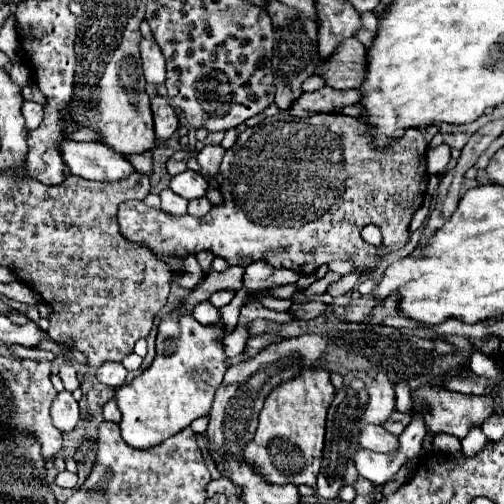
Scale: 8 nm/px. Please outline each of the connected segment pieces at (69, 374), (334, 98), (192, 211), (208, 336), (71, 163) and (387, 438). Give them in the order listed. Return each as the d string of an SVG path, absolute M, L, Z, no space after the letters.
M66 360L66 362L62 364L62 368L60 368L58 376L62 378L62 382L64 382L64 388L66 388L66 390L74 392L76 388L80 388L80 378L78 378L78 374L76 374L76 370L74 370L72 362L68 362L68 360Z
M324 86L316 92L304 92L298 100L296 106L292 106L292 114L294 116L314 116L314 114L330 114L336 108L346 108L352 104L360 102L362 92L356 90L334 90L330 86Z
M206 196L194 198L194 200L190 200L190 204L188 204L188 214L190 214L190 216L196 216L196 218L208 214L210 210L212 210L212 204L210 204L210 200L208 200Z
M166 314L158 326L156 358L132 380L130 386L118 388L114 400L122 412L122 438L134 448L148 448L160 444L180 428L190 426L192 420L206 416L216 390L228 370L224 344L226 324L202 326L194 316Z
M64 140L60 146L64 164L74 176L86 180L102 180L114 182L128 178L136 168L122 154L114 152L110 146L102 142L74 142Z
M364 426L364 434L360 434L360 446L372 452L392 454L398 450L398 436L390 434L382 426Z

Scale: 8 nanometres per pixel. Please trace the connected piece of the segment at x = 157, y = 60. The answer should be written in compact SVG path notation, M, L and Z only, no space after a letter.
M142 38L140 42L140 54L142 54L142 68L146 82L160 86L166 80L166 62L152 38Z

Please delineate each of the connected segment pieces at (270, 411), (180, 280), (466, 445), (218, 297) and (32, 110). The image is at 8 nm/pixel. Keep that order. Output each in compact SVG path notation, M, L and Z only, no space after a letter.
M322 368L304 370L304 374L282 382L266 398L260 412L258 430L248 444L246 462L268 484L306 484L316 486L316 476L322 462L326 414L332 404L336 388L330 382L330 374Z
M188 256L188 258L184 260L184 268L186 268L186 270L184 270L182 274L174 274L174 284L184 286L184 288L190 290L196 286L198 280L204 280L204 272L202 272L200 264L196 262L196 256Z
M472 430L472 434L468 434L462 440L462 454L466 458L476 456L480 450L484 450L484 446L488 444L488 438L482 434L482 430Z
M218 290L218 292L214 292L214 294L210 296L210 302L212 302L216 308L222 308L222 306L230 304L232 298L234 298L234 292L230 292L230 290Z
M24 102L24 104L22 104L22 114L24 114L24 118L26 118L28 130L34 130L34 128L40 126L42 116L44 116L44 110L42 110L42 106L36 104L36 102Z

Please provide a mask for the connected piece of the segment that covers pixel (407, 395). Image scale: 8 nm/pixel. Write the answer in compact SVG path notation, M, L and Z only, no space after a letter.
M408 382L396 384L396 410L402 410L402 412L412 410L412 390L410 390Z

